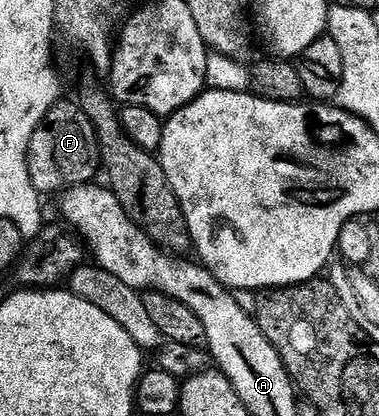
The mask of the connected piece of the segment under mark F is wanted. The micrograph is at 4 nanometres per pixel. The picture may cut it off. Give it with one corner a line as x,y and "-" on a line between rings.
59,100
36,128
28,148
28,172
39,195
57,195
74,186
93,183
100,171
98,134
77,101

